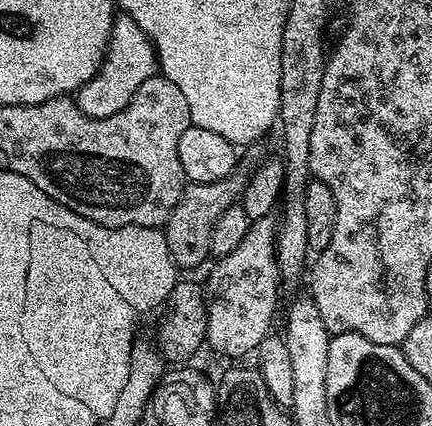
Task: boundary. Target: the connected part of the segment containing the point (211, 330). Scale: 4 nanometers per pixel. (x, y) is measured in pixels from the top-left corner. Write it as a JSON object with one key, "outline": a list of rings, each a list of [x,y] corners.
{"outline":[[[274,214],[254,220],[245,235],[245,241],[228,255],[214,260],[215,268],[207,275],[206,346],[219,355],[228,355],[231,361],[239,361],[242,355],[258,352],[261,341],[272,334],[271,322],[279,307],[279,262],[275,260],[275,236],[277,219]]]}

